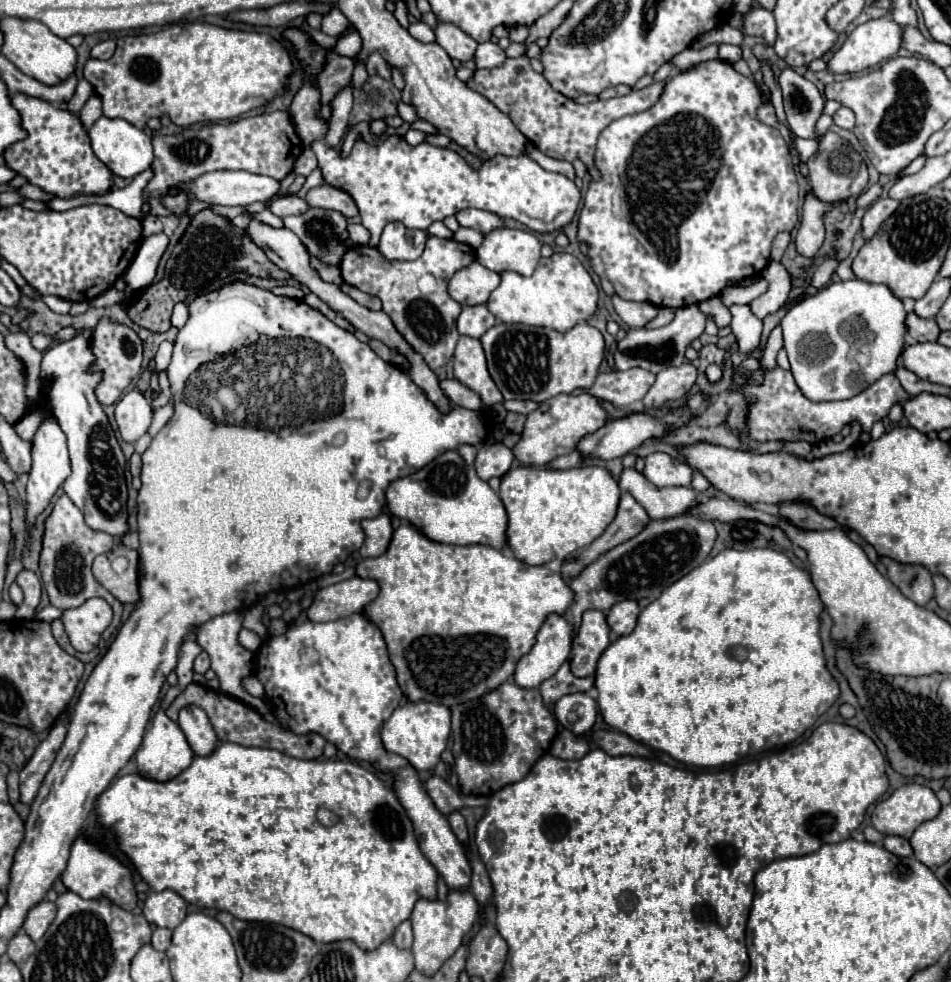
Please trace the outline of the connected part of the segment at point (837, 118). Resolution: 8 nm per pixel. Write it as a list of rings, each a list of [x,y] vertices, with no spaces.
[[[844,106],[832,118],[834,118],[834,124],[836,126],[846,128],[846,130],[852,130],[854,128],[854,122],[856,122],[854,120],[854,112],[850,112],[850,108],[844,108]]]

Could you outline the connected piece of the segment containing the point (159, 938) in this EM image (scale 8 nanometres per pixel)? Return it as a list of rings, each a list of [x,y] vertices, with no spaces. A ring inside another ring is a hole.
[[[156,928],[154,934],[152,934],[152,946],[156,950],[166,950],[170,946],[170,938],[172,938],[172,930],[168,928]]]

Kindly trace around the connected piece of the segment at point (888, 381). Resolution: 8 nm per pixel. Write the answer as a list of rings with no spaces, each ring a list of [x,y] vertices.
[[[748,356],[746,362],[742,362],[740,372],[734,374],[734,382],[738,388],[744,390],[746,398],[752,402],[750,414],[748,414],[748,426],[750,426],[750,438],[758,442],[766,440],[806,440],[810,444],[818,444],[824,438],[830,438],[838,434],[846,424],[858,420],[864,428],[864,432],[870,432],[872,424],[880,418],[884,418],[894,402],[904,402],[910,396],[900,386],[898,378],[894,374],[886,374],[880,380],[876,380],[872,386],[868,386],[864,392],[848,398],[848,400],[832,400],[832,402],[812,402],[808,400],[802,390],[798,388],[792,372],[786,372],[782,368],[776,368],[772,372],[764,372],[764,382],[760,386],[748,386],[746,376],[760,368],[760,360],[754,356]]]

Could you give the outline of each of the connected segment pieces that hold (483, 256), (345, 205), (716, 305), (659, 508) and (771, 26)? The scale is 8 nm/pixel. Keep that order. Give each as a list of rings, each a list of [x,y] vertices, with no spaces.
[[[496,228],[486,234],[482,246],[476,250],[476,260],[492,272],[514,270],[530,276],[540,260],[540,240],[526,230]]]
[[[318,186],[318,188],[310,188],[306,192],[306,202],[308,206],[316,206],[316,208],[326,208],[326,210],[338,210],[342,212],[346,218],[358,216],[358,206],[352,200],[352,196],[338,188],[338,186]]]
[[[716,296],[716,298],[708,298],[708,300],[704,300],[704,302],[700,304],[700,310],[702,310],[704,314],[712,314],[714,320],[716,320],[716,326],[718,326],[718,328],[730,324],[730,312],[728,312],[728,308],[720,302],[718,296]]]
[[[624,468],[620,472],[618,486],[622,492],[630,492],[646,508],[652,520],[658,520],[662,516],[672,518],[684,514],[686,508],[692,508],[698,502],[696,492],[692,488],[656,488],[636,468]]]
[[[754,6],[744,16],[744,34],[762,36],[772,46],[776,40],[776,24],[772,12],[766,12],[766,8],[762,6]]]

